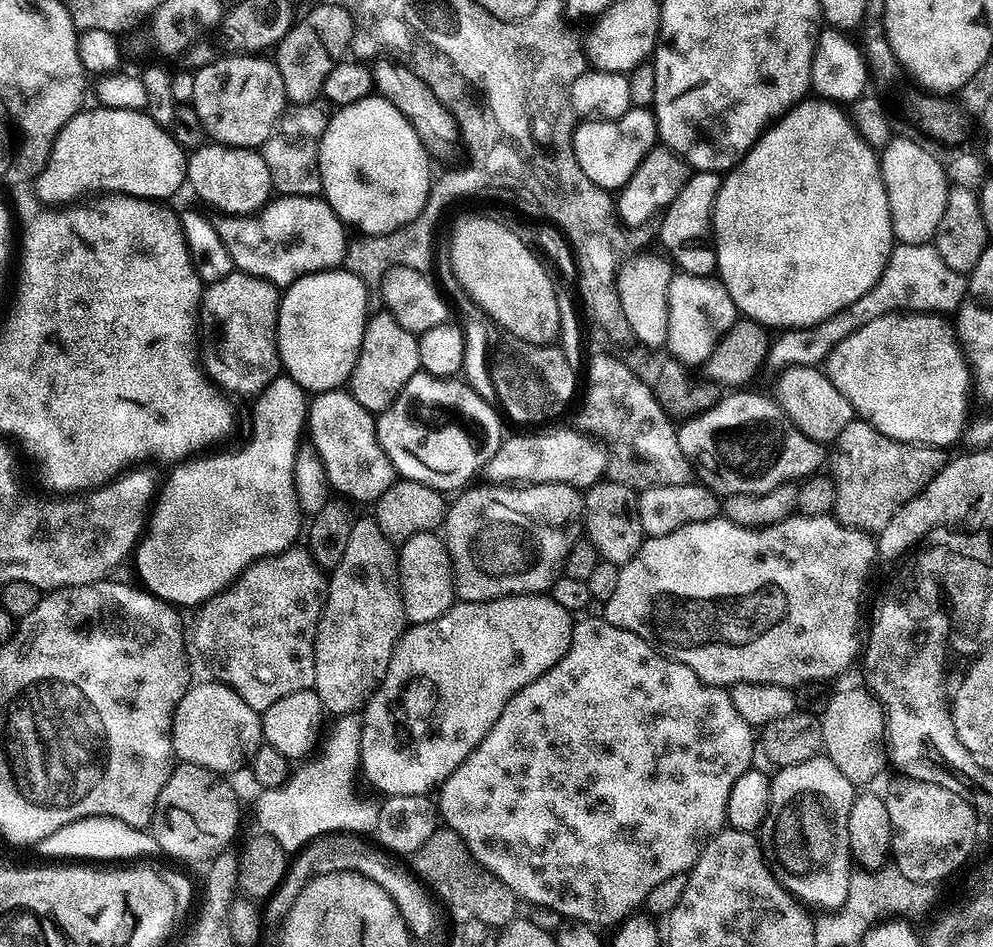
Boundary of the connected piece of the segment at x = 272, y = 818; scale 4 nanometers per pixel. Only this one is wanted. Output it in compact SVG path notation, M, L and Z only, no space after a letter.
M349 714L347 716L339 716L335 719L336 725L332 728L332 734L328 738L328 742L324 746L324 753L321 754L317 760L303 763L300 769L293 771L291 775L289 775L288 779L284 781L283 784L278 788L266 788L263 789L259 794L260 797L256 800L256 820L260 823L259 831L263 833L263 835L269 836L270 838L274 838L274 842L278 842L278 846L282 846L285 852L289 854L299 853L300 849L304 847L305 844L310 843L315 836L326 836L330 832L347 832L347 833L355 833L355 834L368 834L373 831L376 827L376 823L378 822L378 814L380 813L379 807L374 803L370 804L366 800L359 800L356 797L354 792L356 788L356 776L358 780L358 773L361 771L360 766L360 743L362 742L362 730L360 729L360 725L362 723L361 717L356 714Z

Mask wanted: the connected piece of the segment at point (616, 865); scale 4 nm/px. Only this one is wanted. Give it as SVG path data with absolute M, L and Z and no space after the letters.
M585 615L580 619L577 619L572 625L572 641L564 657L550 670L546 670L546 674L542 674L534 682L522 686L522 690L518 690L518 694L514 694L514 698L510 698L510 702L506 702L502 714L498 714L498 722L494 722L494 726L490 726L490 734L486 734L486 738L482 738L482 742L470 753L466 762L462 762L462 766L458 766L458 770L454 770L454 774L450 774L450 778L446 778L444 783L440 785L438 807L443 823L447 827L453 828L463 838L470 854L474 854L476 861L486 870L495 874L499 880L506 882L506 886L510 886L512 893L521 901L529 900L532 904L545 904L550 911L557 912L560 916L568 916L564 918L572 922L593 926L601 926L600 924L616 926L633 915L639 909L636 908L639 904L641 907L647 901L650 890L654 890L654 886L658 886L658 882L666 882L666 878L679 872L687 873L696 865L696 859L700 857L700 852L708 844L708 841L725 827L728 818L730 790L734 790L734 782L738 782L738 778L742 778L742 774L746 774L752 767L752 755L758 740L757 737L752 737L755 736L754 729L746 722L746 718L742 718L742 714L738 714L738 710L734 710L734 702L725 689L715 688L713 684L702 682L702 678L698 678L698 674L694 674L694 670L690 670L690 666L677 660L671 660L670 657L657 652L653 644L647 644L645 640L638 638L638 634L634 634L630 630L622 630L618 626L606 622L602 617L594 618Z

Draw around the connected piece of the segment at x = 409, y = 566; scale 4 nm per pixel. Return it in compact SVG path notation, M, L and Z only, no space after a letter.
M435 531L419 532L398 548L400 561L400 593L404 603L404 619L409 625L430 622L457 603L456 579L452 573L452 559L443 535Z

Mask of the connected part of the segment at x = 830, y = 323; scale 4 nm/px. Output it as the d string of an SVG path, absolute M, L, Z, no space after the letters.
M897 243L878 282L870 286L870 290L866 290L866 294L862 294L858 302L850 302L850 306L838 310L838 314L817 324L811 324L808 328L781 331L777 335L780 337L777 340L775 337L771 341L766 361L767 367L785 370L823 365L835 346L862 326L866 326L866 322L874 322L874 318L882 318L888 312L901 310L952 314L959 309L966 293L968 293L968 282L965 273L950 270L950 266L942 262L938 250L931 243Z

